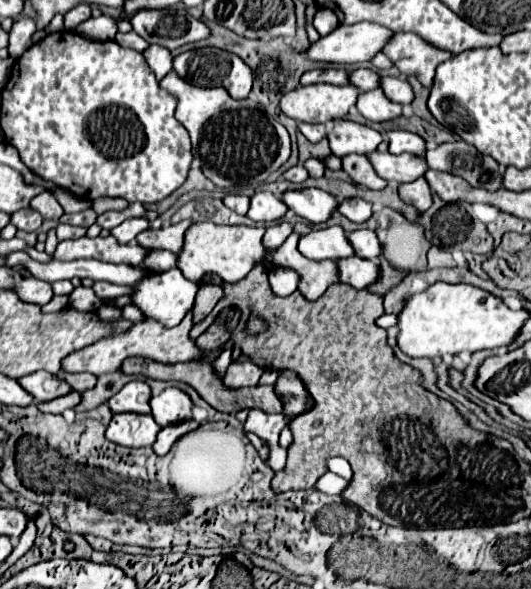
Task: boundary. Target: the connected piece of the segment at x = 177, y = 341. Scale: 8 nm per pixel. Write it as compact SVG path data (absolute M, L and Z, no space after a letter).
M191 313L177 325L177 327L163 327L161 323L153 321L153 319L145 319L143 323L135 323L127 333L115 335L111 339L103 339L91 347L85 347L81 351L71 353L69 357L65 357L63 361L63 369L69 373L93 373L93 375L105 375L105 373L115 373L121 371L121 363L129 357L145 357L145 359L153 359L159 363L183 363L189 359L197 359L201 355L201 351L197 349L195 341L189 337L193 323L191 323Z

